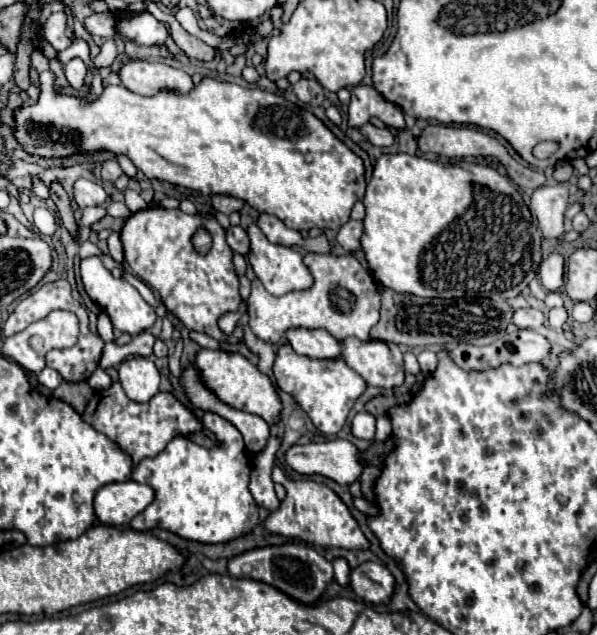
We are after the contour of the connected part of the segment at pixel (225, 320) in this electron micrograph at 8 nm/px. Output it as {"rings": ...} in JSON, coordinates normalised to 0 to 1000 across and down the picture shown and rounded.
{"rings":[[[405,472],[402,479],[402,485],[399,491],[385,491],[385,494],[375,494],[372,501],[369,501],[369,517],[372,517],[372,523],[375,526],[389,526],[392,523],[392,517],[395,517],[395,507],[399,507],[400,499],[404,499],[414,490],[414,474]]]}

